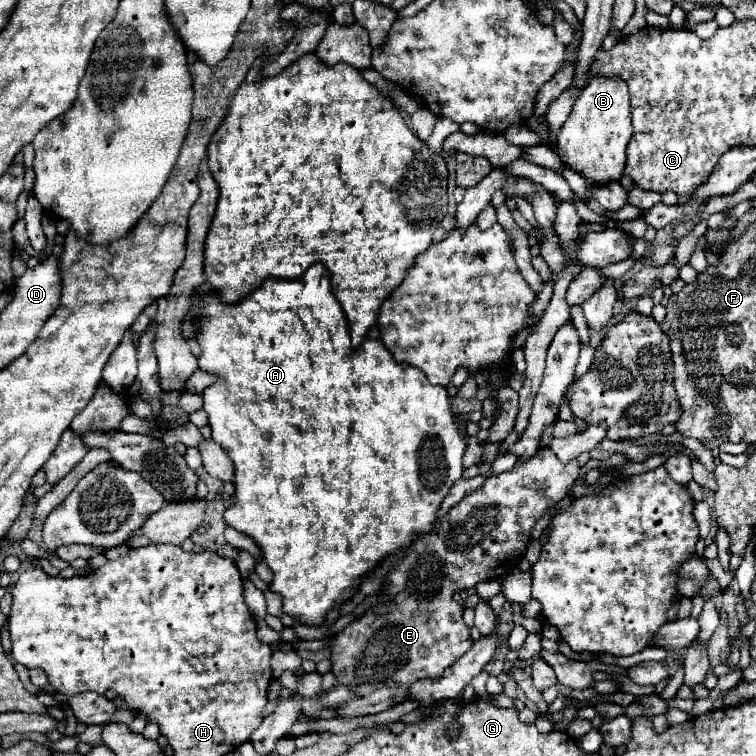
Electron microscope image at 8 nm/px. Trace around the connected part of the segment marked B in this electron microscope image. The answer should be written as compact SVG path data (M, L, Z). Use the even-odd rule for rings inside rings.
M593 75L583 93L573 103L571 115L557 133L559 157L569 167L579 171L589 183L601 185L607 181L619 181L625 167L625 149L631 139L631 107L629 91L619 77Z

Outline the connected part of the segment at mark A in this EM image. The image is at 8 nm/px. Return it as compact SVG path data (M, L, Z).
M313 263L299 279L265 279L251 297L245 297L233 305L223 303L219 291L215 289L197 291L193 295L191 309L195 311L197 343L201 347L199 367L201 371L217 377L217 381L201 393L203 411L209 417L213 441L219 443L235 463L235 505L225 511L225 521L233 529L253 535L253 539L261 543L261 551L265 551L265 563L275 573L269 589L281 593L285 613L301 619L307 625L321 625L327 617L327 611L335 603L347 601L359 587L361 577L369 573L385 555L411 545L413 535L431 531L443 497L461 477L465 439L453 421L447 391L441 385L431 385L429 379L425 379L425 373L421 373L417 367L395 361L393 353L379 339L365 339L357 349L351 347L347 317L331 291L331 275L323 263Z

